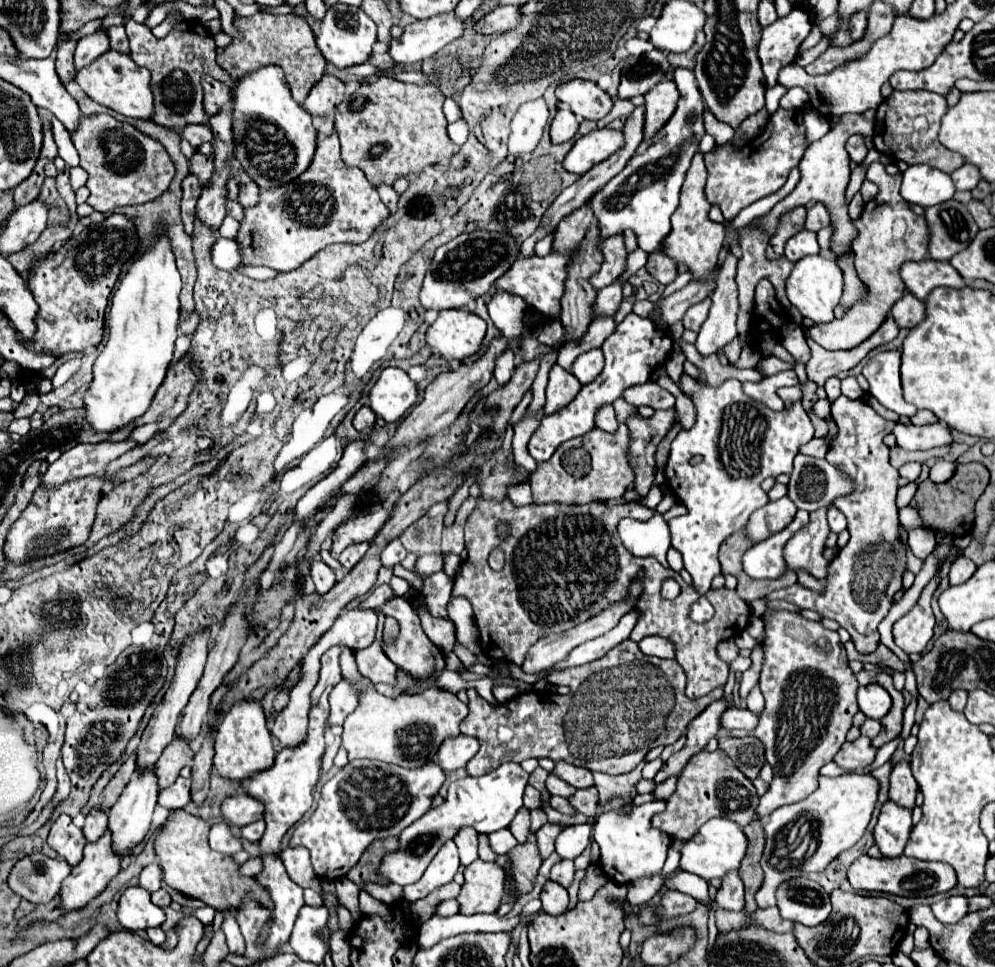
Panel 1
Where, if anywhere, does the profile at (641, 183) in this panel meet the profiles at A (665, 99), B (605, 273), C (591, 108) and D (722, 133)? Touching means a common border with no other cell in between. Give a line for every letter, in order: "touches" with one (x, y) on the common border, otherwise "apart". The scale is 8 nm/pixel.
A: touches (672, 113)
B: touches (611, 236)
C: apart
D: touches (703, 121)

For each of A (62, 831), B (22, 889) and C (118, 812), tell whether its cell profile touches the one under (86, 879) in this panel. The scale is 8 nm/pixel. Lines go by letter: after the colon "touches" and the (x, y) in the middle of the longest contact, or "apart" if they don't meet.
A: touches (82, 857)
B: touches (64, 880)
C: touches (112, 842)

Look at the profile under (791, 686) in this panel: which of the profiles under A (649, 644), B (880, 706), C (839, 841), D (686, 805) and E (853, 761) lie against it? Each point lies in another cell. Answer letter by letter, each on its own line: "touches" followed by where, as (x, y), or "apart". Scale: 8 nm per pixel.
A: apart
B: touches (856, 698)
C: touches (797, 800)
D: touches (757, 806)
E: touches (838, 750)

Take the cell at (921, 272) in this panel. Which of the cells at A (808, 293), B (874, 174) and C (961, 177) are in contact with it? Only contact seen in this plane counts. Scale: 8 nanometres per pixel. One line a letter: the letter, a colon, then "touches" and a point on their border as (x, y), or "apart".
A: apart
B: touches (905, 262)
C: apart

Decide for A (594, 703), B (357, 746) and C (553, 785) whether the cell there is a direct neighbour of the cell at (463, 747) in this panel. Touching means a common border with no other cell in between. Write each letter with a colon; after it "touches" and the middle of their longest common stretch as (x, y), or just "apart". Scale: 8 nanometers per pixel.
A: touches (478, 742)
B: touches (443, 740)
C: apart

